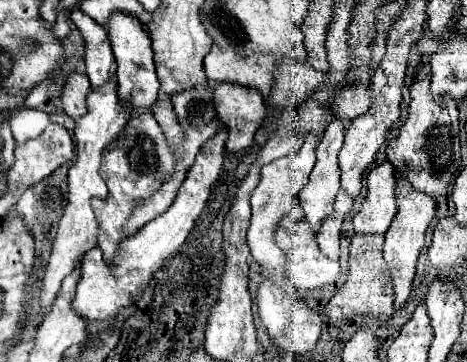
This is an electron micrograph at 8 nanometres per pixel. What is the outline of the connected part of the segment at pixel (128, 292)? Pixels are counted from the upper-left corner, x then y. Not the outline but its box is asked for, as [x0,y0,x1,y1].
[73,129,227,321]

